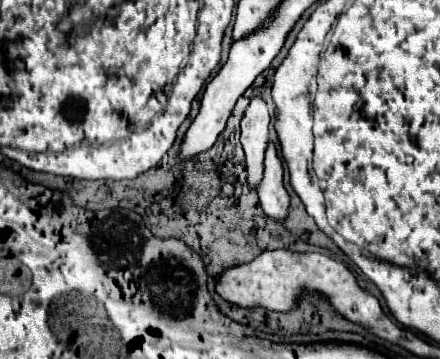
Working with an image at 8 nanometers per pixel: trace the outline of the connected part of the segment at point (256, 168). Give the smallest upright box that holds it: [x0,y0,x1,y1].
[242,97,270,191]

